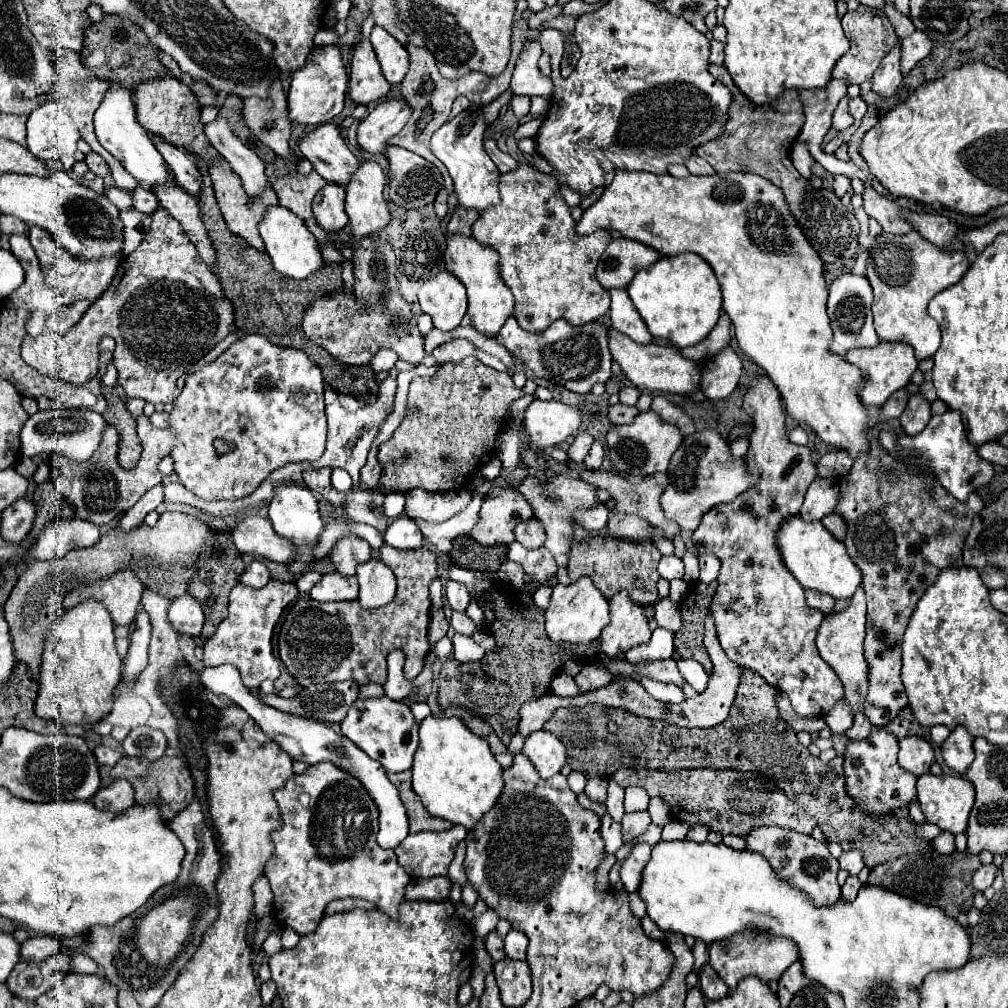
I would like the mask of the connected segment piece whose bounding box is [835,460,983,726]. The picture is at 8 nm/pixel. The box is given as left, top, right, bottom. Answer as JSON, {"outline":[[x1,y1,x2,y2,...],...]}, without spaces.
{"outline":[[857,460,849,474,839,478,841,498,835,508,847,522,845,546,861,570,867,594,865,660,869,664,869,684,861,712,873,726,887,726,907,708,907,696,899,676,903,632,919,598,927,586,935,584,939,572,947,566,963,566,963,542,973,516,983,508,977,494,959,502,939,482,935,496,929,496,925,492,927,482,921,476,909,474,899,462,895,474,897,478,893,482,881,480,867,472,863,460]]}

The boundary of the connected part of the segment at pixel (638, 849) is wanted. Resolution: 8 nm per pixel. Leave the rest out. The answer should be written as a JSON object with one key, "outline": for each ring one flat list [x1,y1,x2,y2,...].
{"outline":[[639,842,631,850,631,854,623,860,623,864,621,864,621,880,623,880,627,892,637,892,639,876,641,876,641,870,645,868,645,864,649,860,649,854,651,854,651,844]]}

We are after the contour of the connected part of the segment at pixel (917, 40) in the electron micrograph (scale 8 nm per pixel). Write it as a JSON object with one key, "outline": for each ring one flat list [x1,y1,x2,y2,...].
{"outline":[[913,32,911,36,901,40,901,48,903,48,903,56,901,56,901,68,903,74,907,74,917,62,921,62,923,58,929,56,931,52,931,40,921,34,921,32]]}

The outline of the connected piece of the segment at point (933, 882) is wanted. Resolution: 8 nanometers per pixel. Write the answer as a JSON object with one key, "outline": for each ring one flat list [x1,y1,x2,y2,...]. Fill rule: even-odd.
{"outline":[[927,852,927,854,907,854,897,860,879,864,869,874,869,886,885,886,891,888,891,892,913,898,917,902,923,902,927,906,941,908,947,916,957,918,959,912,967,912,973,906,973,886,971,876,981,866,979,856,971,856,967,852,953,852,949,856,939,852],[909,874,909,876,903,876]]}

